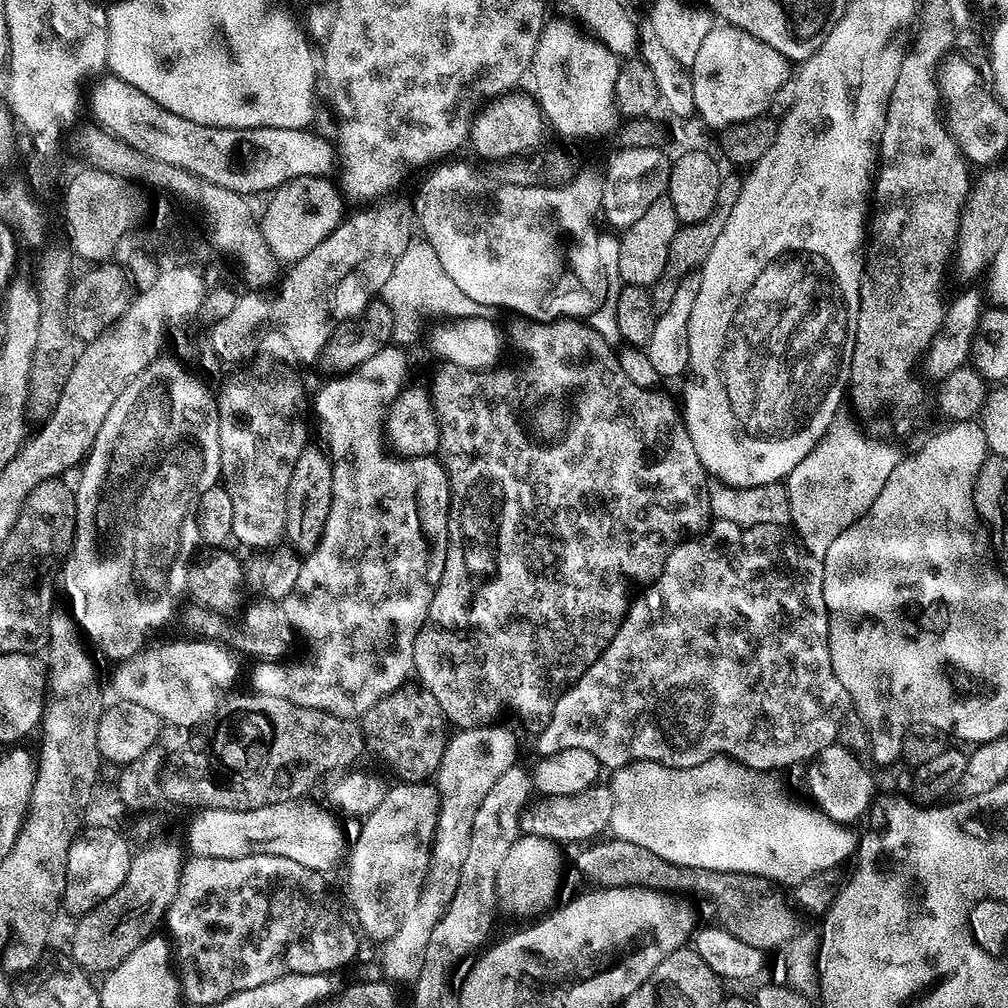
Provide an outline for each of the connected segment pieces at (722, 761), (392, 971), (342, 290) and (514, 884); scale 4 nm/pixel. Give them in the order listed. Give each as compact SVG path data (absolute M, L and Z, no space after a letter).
M715 756L706 762L702 762L698 766L690 766L689 768L671 768L670 766L662 766L658 762L650 762L649 760L633 760L631 764L623 764L621 768L615 769L615 771L611 773L611 776L613 780L611 783L613 785L620 784L620 792L618 788L618 824L620 820L620 832L618 832L619 839L625 840L626 842L634 842L634 846L643 846L644 849L650 850L650 854L658 854L658 858L666 858L666 862L674 862L683 868L705 868L706 870L714 870L715 872L744 872L747 876L761 876L762 878L772 880L781 886L787 886L787 884L789 884L789 886L795 886L801 884L806 878L810 878L819 872L831 872L839 869L841 867L839 864L842 863L843 860L849 859L849 861L851 861L853 859L854 853L858 848L857 833L852 833L851 831L853 829L849 827L849 825L840 824L837 820L831 820L825 812L820 811L819 808L813 806L811 803L808 803L809 805L799 804L799 802L796 801L786 789L784 789L783 782L776 777L779 775L773 774L772 772L763 772L757 768L748 768L746 765L739 764L737 760L732 760L728 756Z
M491 724L461 729L453 733L444 745L442 759L434 777L439 806L427 876L415 905L403 919L402 926L398 926L398 930L381 945L381 975L389 983L412 984L420 976L431 931L441 920L446 906L450 904L458 888L462 865L466 862L467 851L470 850L470 835L478 806L489 794L494 783L498 782L498 778L517 763L516 738L508 729L500 726L502 725Z
M388 196L358 211L350 218L345 217L336 228L306 254L305 258L291 265L281 279L280 290L272 298L265 293L248 290L241 293L236 300L234 314L229 316L226 323L237 330L246 324L288 324L288 332L292 332L292 352L302 352L299 365L308 366L319 359L324 344L328 341L334 323L347 319L356 319L367 311L370 299L365 293L379 293L393 270L393 264L403 252L409 239L409 233L404 228L406 204L402 200Z
M521 835L514 846L510 846L506 858L502 858L502 866L496 879L496 899L501 913L540 918L557 903L556 891L560 888L560 848L557 841L525 835Z

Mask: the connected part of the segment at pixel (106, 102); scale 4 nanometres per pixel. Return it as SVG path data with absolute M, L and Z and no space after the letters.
M111 74L104 77L92 88L92 97L86 104L92 107L91 119L105 128L114 138L142 150L156 161L176 165L190 170L198 177L234 190L243 196L271 192L277 186L294 177L323 177L336 164L333 145L312 134L310 130L282 127L228 128L202 126L201 123L182 118L146 98L142 90L122 82L122 78Z

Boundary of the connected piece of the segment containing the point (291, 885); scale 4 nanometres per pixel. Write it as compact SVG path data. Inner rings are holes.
M254 854L246 858L202 858L201 856L189 855L183 861L180 869L180 885L172 905L168 907L166 928L168 924L167 939L170 941L171 951L174 953L175 963L178 965L178 981L180 990L185 1001L188 1000L197 1006L206 1003L220 1003L230 998L239 991L251 990L256 986L266 985L284 975L322 975L335 974L339 968L344 968L356 956L360 948L362 932L358 927L358 921L353 909L347 903L340 904L338 897L332 893L328 885L329 877L323 872L310 870L310 866L301 866L294 862L294 858L278 858L274 854Z

